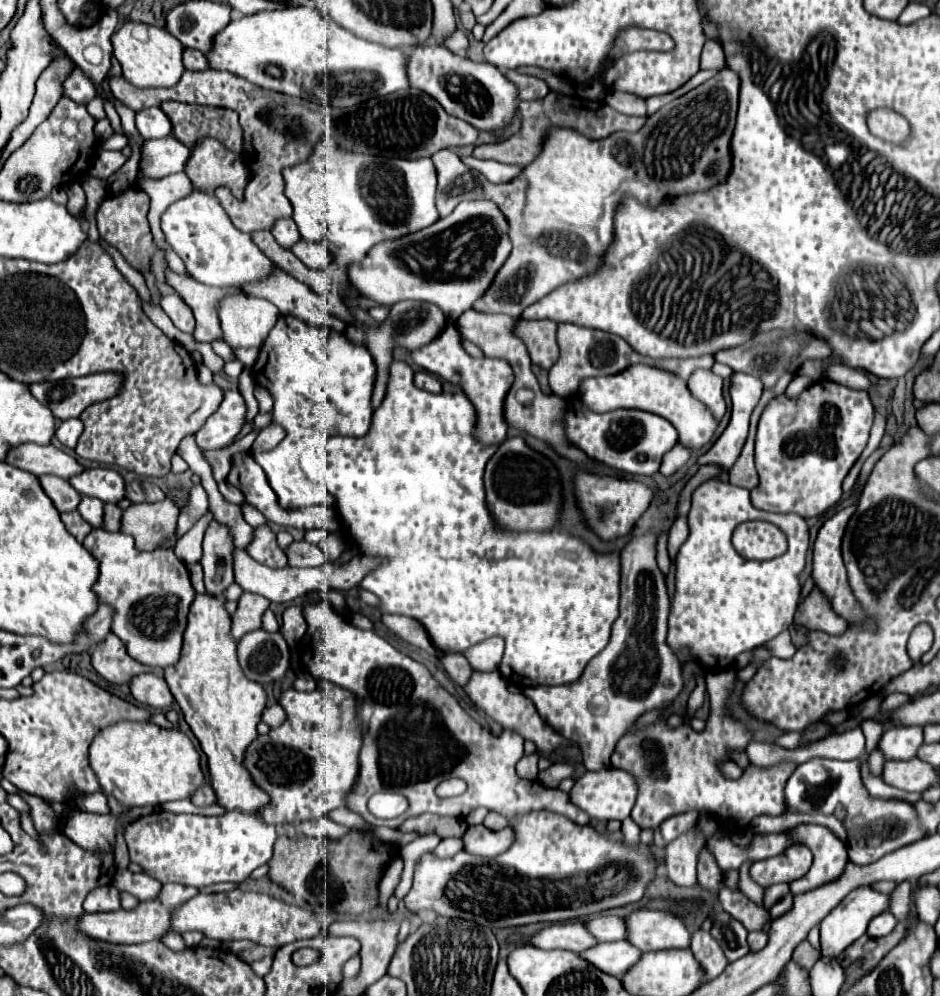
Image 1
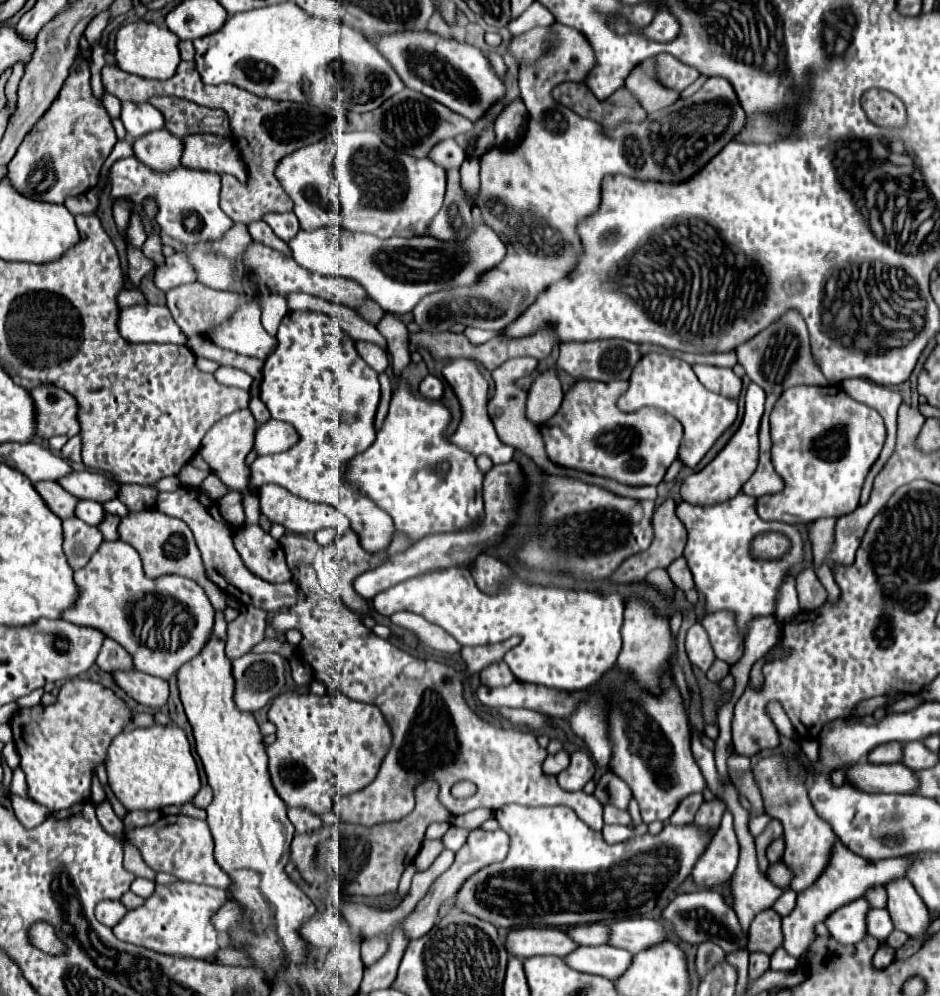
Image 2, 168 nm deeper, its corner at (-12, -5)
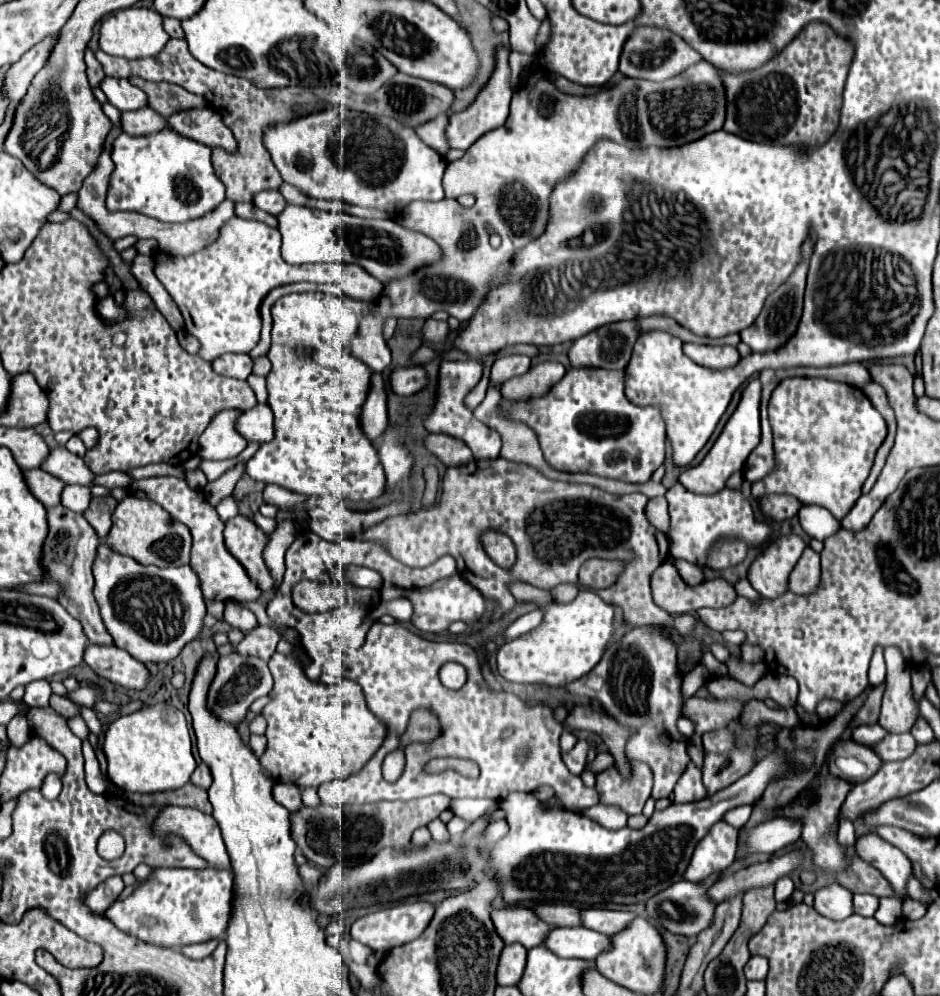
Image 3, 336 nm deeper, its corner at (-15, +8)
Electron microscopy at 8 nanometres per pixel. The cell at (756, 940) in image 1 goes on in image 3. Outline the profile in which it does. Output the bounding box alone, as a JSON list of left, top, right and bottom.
[744,955,768,979]

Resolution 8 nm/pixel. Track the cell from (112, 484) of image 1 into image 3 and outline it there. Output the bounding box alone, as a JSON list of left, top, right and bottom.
[42,447,94,487]

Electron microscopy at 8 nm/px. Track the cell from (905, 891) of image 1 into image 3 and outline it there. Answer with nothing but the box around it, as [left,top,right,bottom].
[856,833,914,901]

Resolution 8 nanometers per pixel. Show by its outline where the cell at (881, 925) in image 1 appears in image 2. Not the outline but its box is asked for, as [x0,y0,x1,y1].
[867,908,893,942]

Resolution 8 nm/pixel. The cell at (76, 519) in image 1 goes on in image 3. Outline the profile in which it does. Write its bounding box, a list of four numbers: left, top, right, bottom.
[42,505,114,645]

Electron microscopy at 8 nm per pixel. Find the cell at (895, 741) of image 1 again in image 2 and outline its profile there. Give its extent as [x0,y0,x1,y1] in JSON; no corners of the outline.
[867,742,901,764]

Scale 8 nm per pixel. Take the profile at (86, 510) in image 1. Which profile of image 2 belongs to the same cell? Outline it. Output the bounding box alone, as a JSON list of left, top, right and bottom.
[75,500,105,526]

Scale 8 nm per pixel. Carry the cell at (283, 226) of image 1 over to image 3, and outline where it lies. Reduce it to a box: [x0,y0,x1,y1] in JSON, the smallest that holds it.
[254,191,286,215]

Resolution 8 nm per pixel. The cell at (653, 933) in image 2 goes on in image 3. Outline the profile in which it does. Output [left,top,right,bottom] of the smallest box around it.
[582,909,636,937]

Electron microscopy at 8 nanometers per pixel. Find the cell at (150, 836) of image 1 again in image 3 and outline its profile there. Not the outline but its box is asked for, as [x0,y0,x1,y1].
[152,807,230,869]

